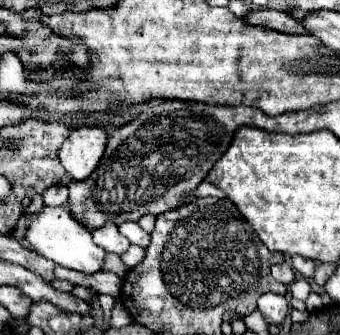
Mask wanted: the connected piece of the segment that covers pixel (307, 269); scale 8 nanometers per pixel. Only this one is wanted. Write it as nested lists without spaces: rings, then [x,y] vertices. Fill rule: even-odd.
[[[292,257],[292,267],[300,273],[300,275],[304,275],[304,277],[312,277],[314,275],[314,261],[312,259],[304,259],[304,257]]]

